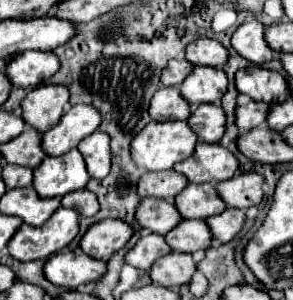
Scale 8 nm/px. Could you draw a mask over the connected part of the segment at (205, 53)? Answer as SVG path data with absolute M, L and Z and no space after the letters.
M198 39L186 47L186 59L192 65L220 67L228 61L228 49L216 39Z

